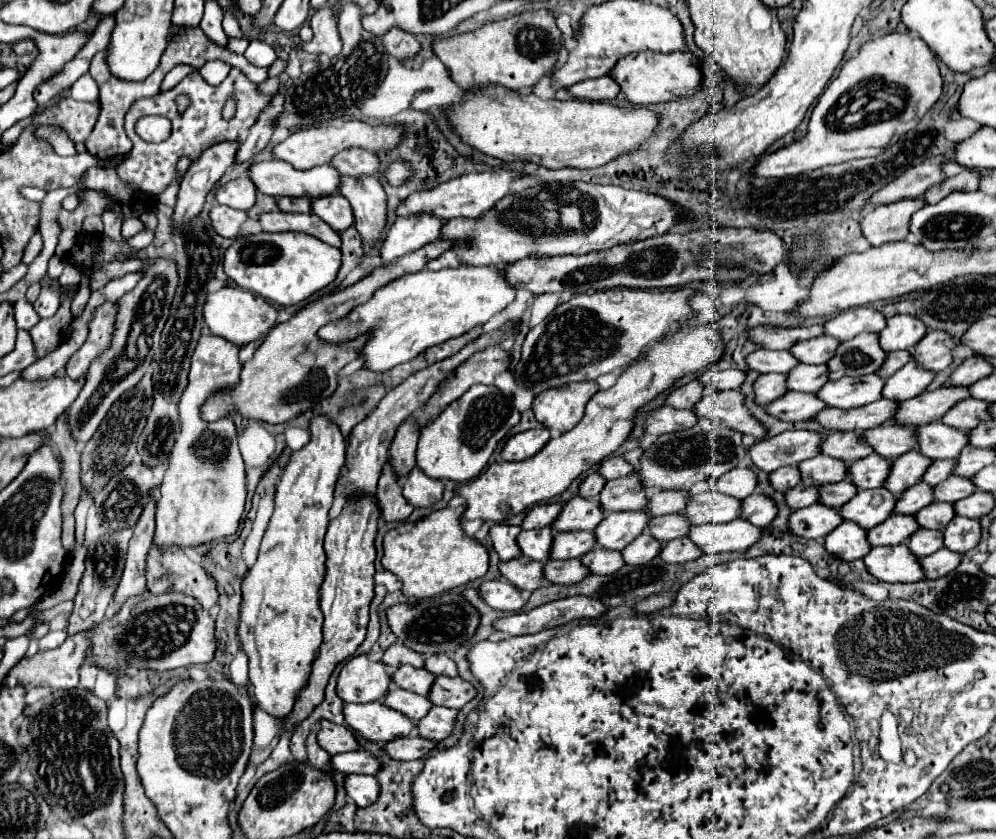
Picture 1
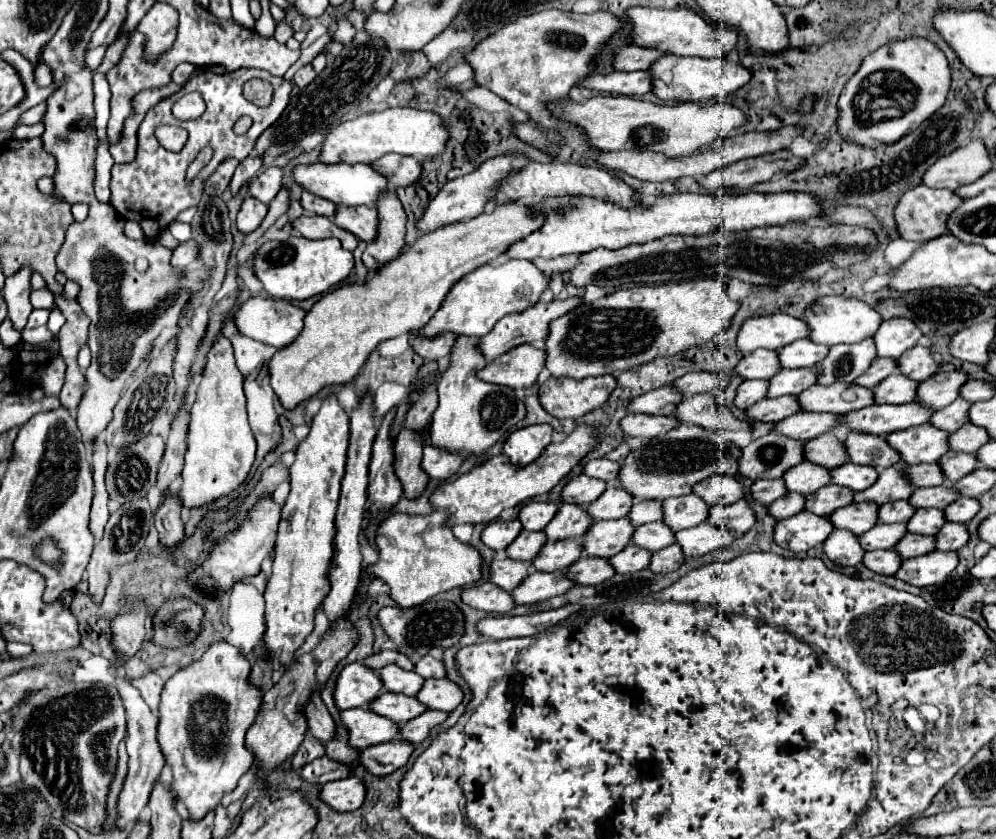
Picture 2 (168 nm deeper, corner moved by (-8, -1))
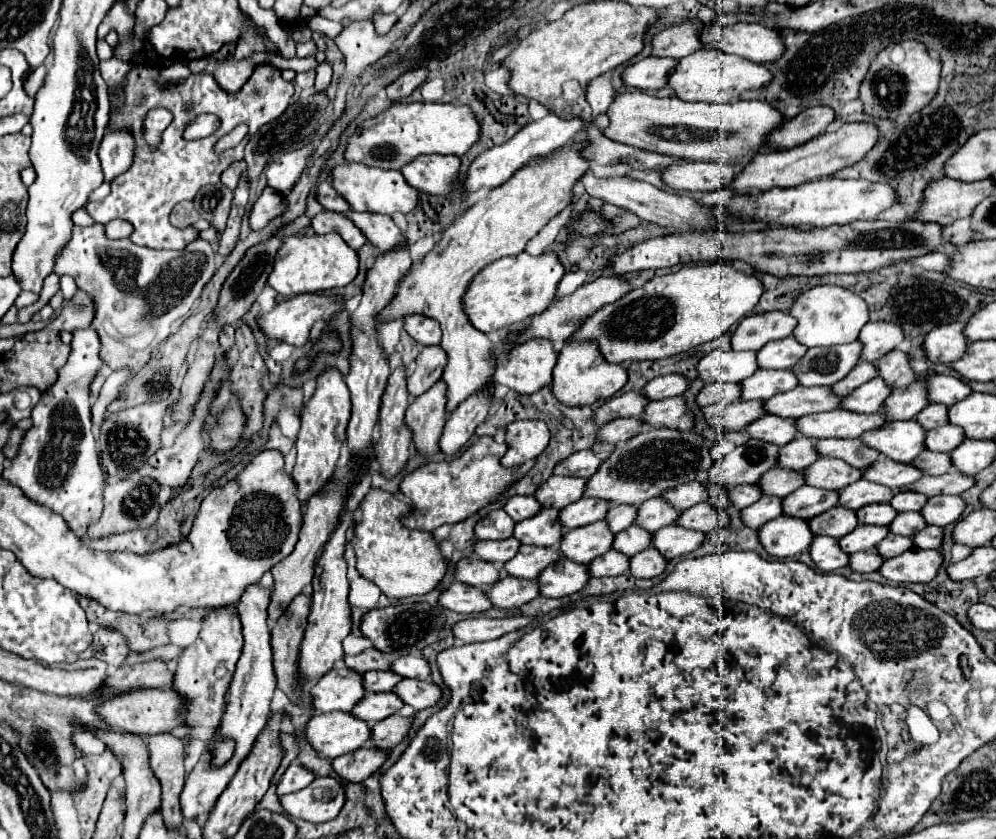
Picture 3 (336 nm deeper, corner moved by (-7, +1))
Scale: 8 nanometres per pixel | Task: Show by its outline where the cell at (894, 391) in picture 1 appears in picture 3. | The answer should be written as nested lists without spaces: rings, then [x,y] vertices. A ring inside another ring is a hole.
[[[873,378],[845,396],[843,402],[839,402],[839,408],[857,414],[875,414],[883,408],[883,398],[887,398],[889,392],[889,386],[881,378]]]

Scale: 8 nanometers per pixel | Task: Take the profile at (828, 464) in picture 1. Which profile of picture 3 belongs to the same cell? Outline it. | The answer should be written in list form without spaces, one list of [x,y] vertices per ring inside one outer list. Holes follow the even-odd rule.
[[[779,466],[767,470],[767,472],[759,478],[759,482],[757,482],[757,486],[761,488],[761,494],[763,494],[763,496],[779,496],[779,498],[791,494],[791,492],[797,490],[801,484],[805,484],[805,482],[803,482],[803,474],[791,472],[791,470],[783,470],[783,468],[779,468]]]

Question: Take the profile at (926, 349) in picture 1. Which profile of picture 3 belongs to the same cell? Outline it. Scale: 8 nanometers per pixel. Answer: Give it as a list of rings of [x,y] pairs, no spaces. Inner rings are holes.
[[[891,350],[891,354],[875,360],[875,368],[879,370],[879,376],[889,388],[905,388],[915,380],[907,354],[899,350]]]

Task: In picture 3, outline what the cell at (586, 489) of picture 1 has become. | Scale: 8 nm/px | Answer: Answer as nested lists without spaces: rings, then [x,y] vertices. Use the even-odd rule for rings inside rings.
[[[551,476],[535,490],[535,498],[543,508],[561,510],[583,496],[585,478],[575,476]]]

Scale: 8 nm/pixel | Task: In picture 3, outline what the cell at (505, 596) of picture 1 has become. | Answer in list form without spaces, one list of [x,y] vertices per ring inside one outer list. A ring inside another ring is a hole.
[[[453,582],[447,590],[439,596],[439,606],[459,612],[459,614],[479,614],[491,608],[491,602],[483,598],[483,592],[475,590],[473,586],[463,586],[461,582]]]

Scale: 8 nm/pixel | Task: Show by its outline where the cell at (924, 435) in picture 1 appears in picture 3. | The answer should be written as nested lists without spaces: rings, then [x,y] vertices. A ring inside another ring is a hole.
[[[915,420],[887,422],[859,436],[859,440],[865,446],[877,450],[879,454],[895,462],[905,462],[905,464],[909,464],[919,452],[923,452],[925,448],[923,438],[925,438],[925,430]]]

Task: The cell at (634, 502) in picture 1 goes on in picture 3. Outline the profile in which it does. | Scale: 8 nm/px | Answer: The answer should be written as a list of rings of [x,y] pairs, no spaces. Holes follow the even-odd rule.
[[[581,498],[571,506],[565,506],[565,510],[559,510],[559,522],[567,530],[587,526],[597,520],[603,520],[603,510],[607,510],[607,506],[609,502],[595,502],[593,498]]]

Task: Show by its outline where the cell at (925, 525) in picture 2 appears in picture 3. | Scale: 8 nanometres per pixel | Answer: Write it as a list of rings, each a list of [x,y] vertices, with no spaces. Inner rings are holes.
[[[907,512],[907,514],[897,514],[895,520],[887,526],[891,534],[899,534],[899,536],[911,536],[915,534],[915,530],[923,530],[925,522],[923,518],[919,518],[919,512]]]

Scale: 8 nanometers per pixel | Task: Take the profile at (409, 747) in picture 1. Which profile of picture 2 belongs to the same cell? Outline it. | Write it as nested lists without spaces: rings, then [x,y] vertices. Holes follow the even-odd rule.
[[[394,738],[390,742],[384,744],[376,744],[376,746],[368,746],[362,750],[360,760],[366,764],[366,768],[372,774],[392,774],[394,770],[402,768],[408,758],[414,752],[414,744],[404,740],[404,738]]]

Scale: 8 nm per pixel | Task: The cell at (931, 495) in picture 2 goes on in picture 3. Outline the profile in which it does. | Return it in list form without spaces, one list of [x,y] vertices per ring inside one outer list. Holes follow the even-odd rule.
[[[897,492],[893,498],[891,498],[891,506],[897,510],[897,512],[919,512],[923,508],[923,502],[927,502],[927,496],[925,494],[915,494],[915,492]]]

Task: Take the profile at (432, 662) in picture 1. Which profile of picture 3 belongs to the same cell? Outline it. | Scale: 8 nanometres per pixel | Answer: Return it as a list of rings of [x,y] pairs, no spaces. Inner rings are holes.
[[[403,656],[391,662],[391,672],[403,676],[403,678],[417,678],[417,680],[425,680],[431,670],[429,664],[425,662],[423,656]]]

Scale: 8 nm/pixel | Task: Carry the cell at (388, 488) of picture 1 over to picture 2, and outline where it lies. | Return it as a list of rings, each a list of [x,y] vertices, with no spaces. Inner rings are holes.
[[[402,428],[400,436],[394,442],[394,472],[402,482],[404,498],[408,500],[416,500],[418,496],[422,496],[428,484],[428,476],[420,472],[420,456],[424,440],[428,440],[428,436],[420,436]]]

